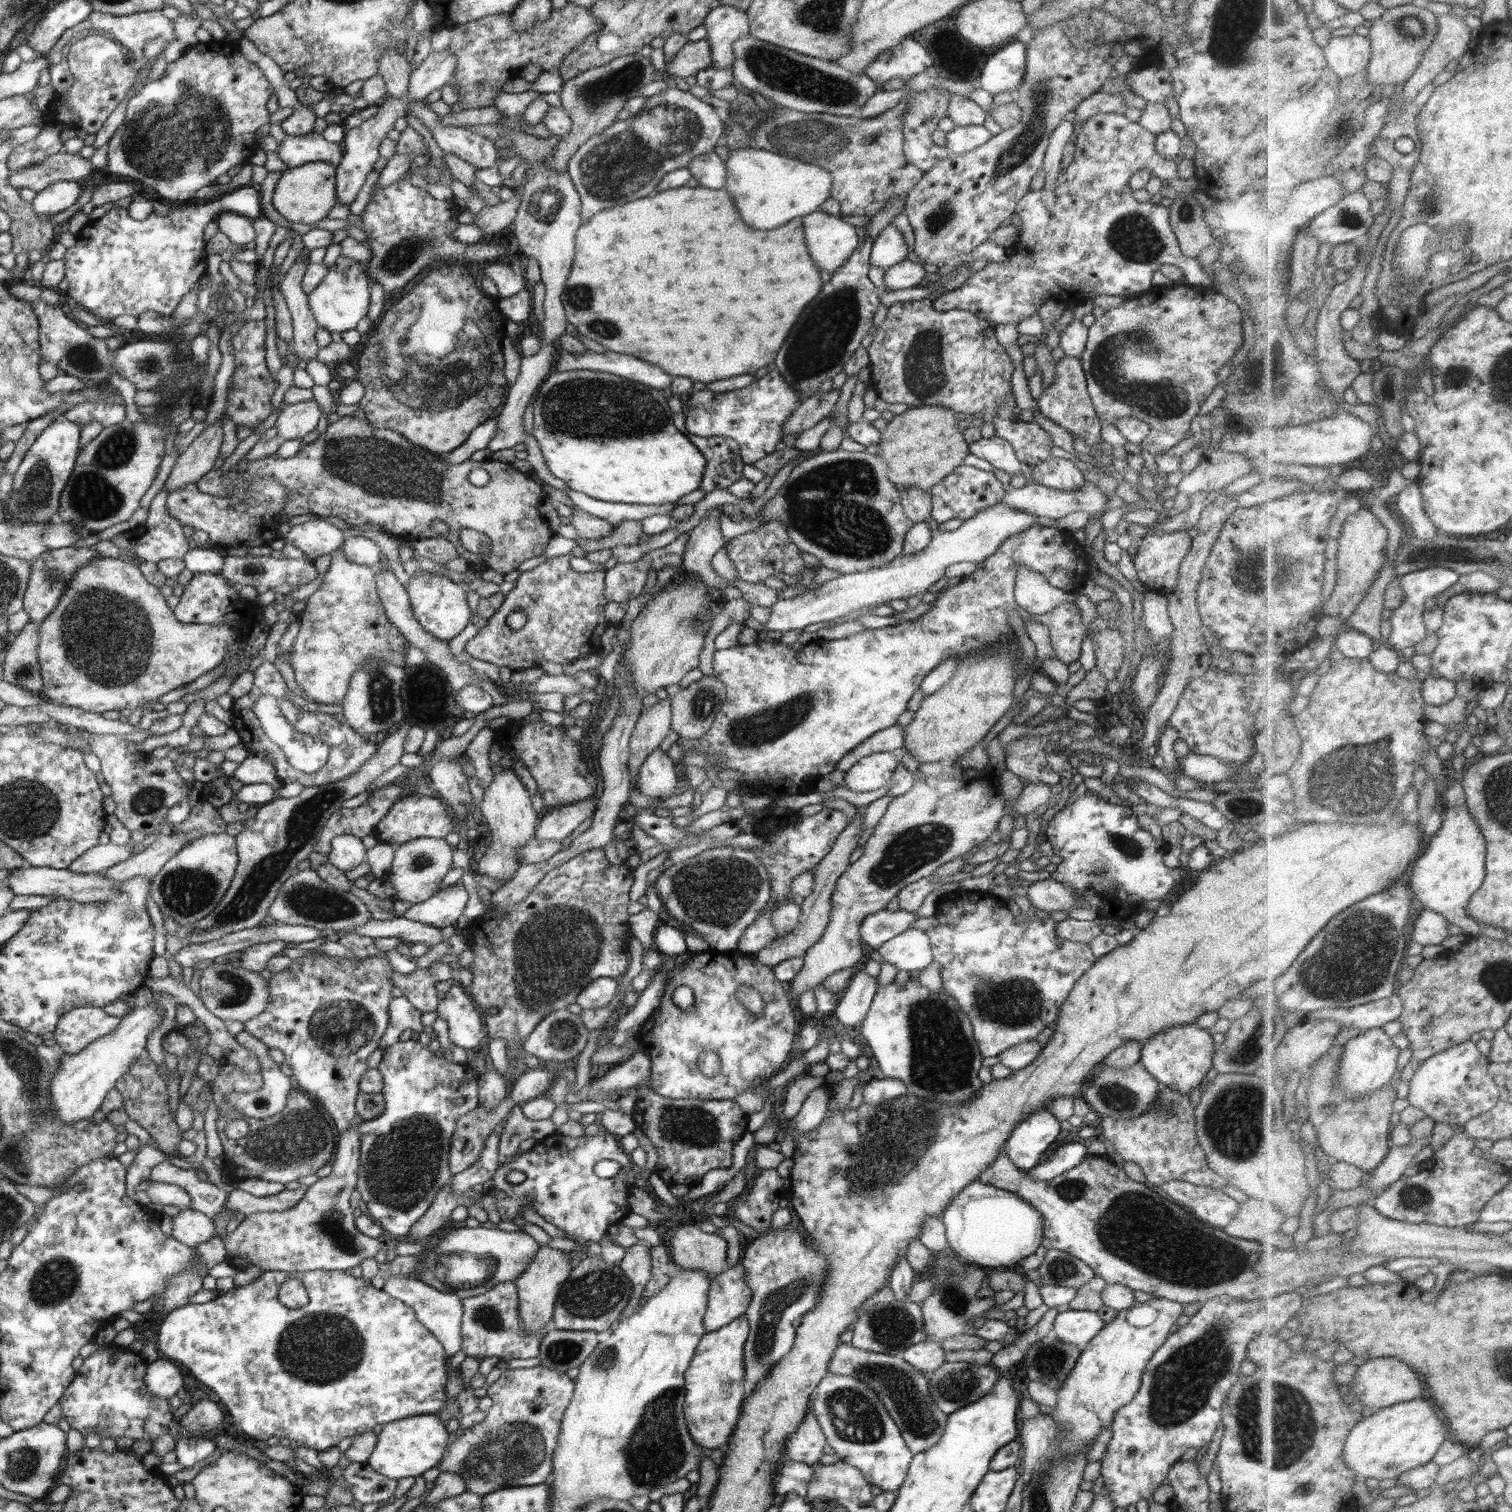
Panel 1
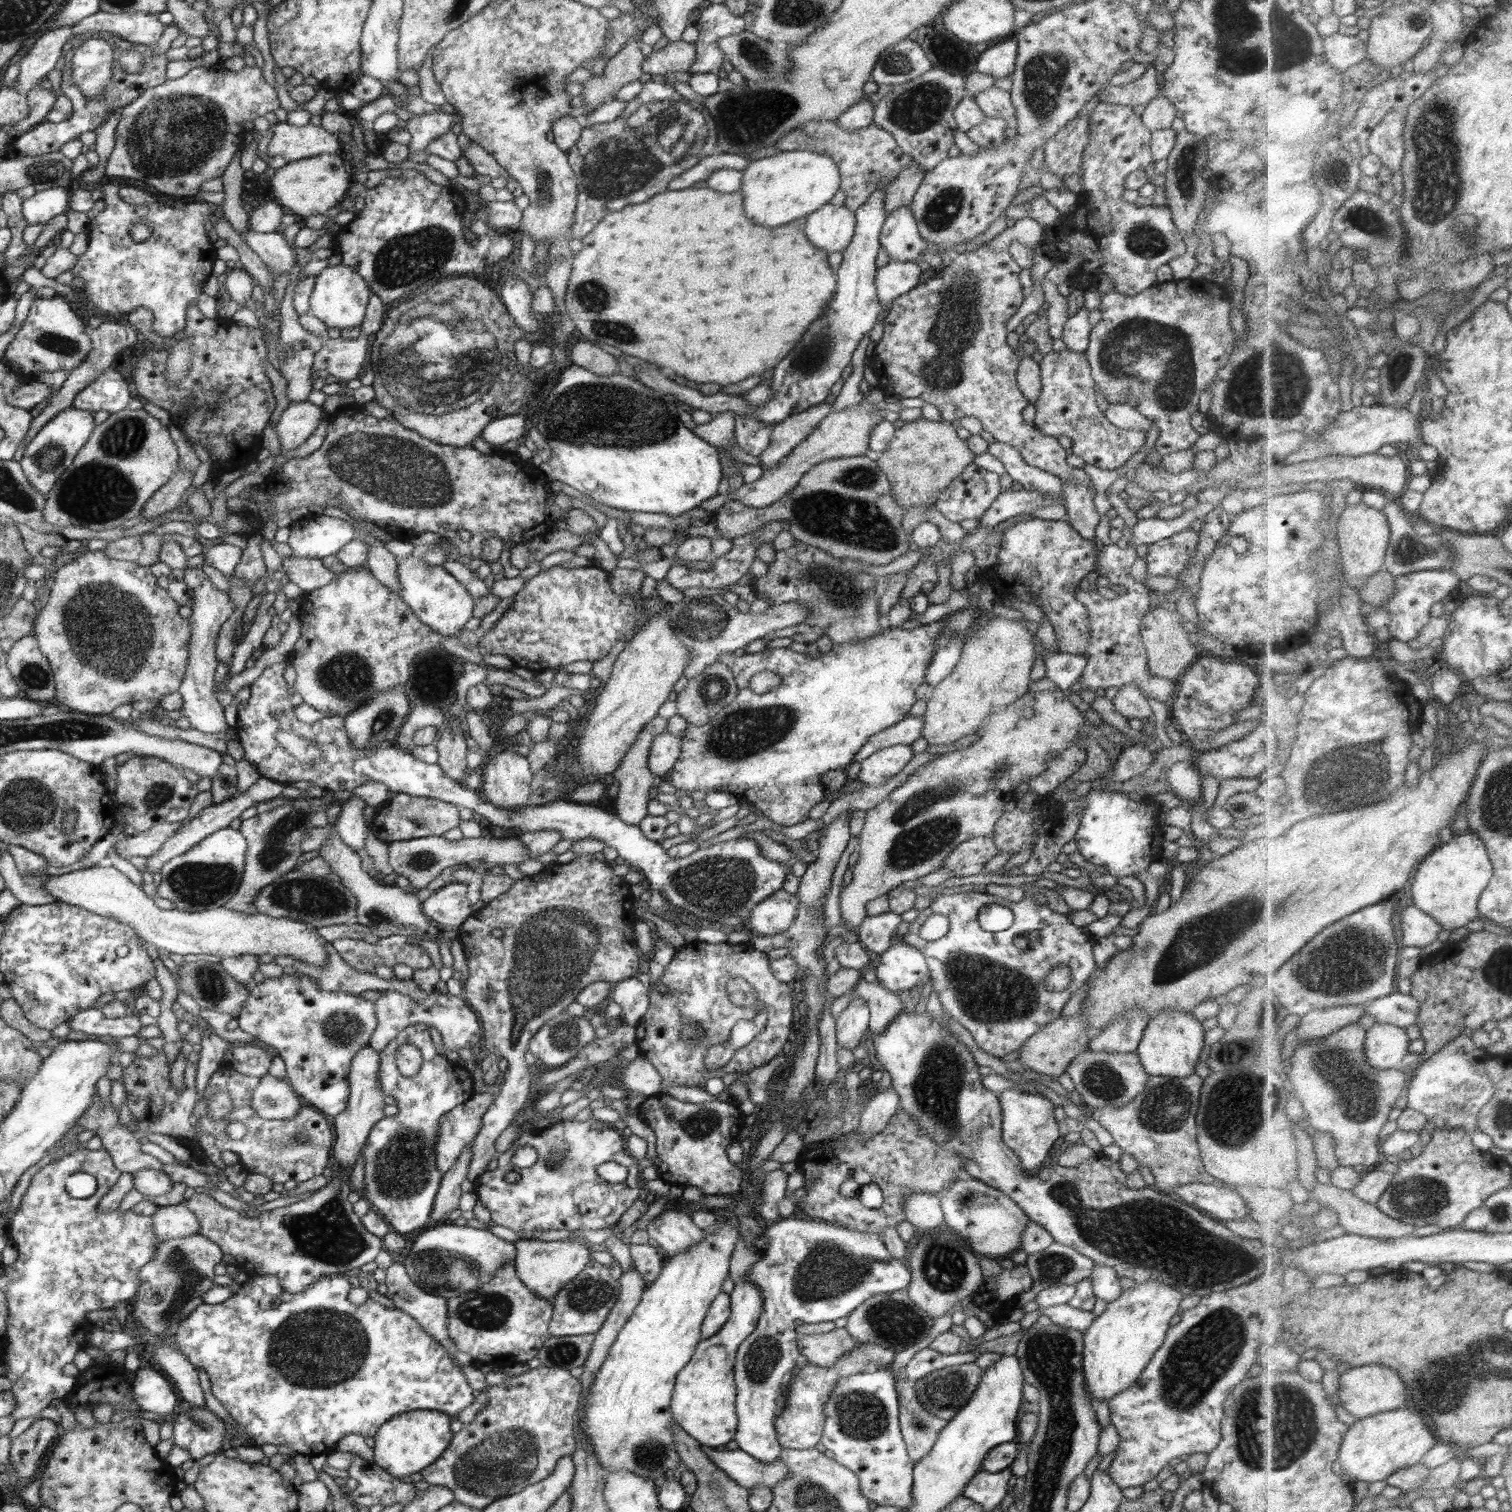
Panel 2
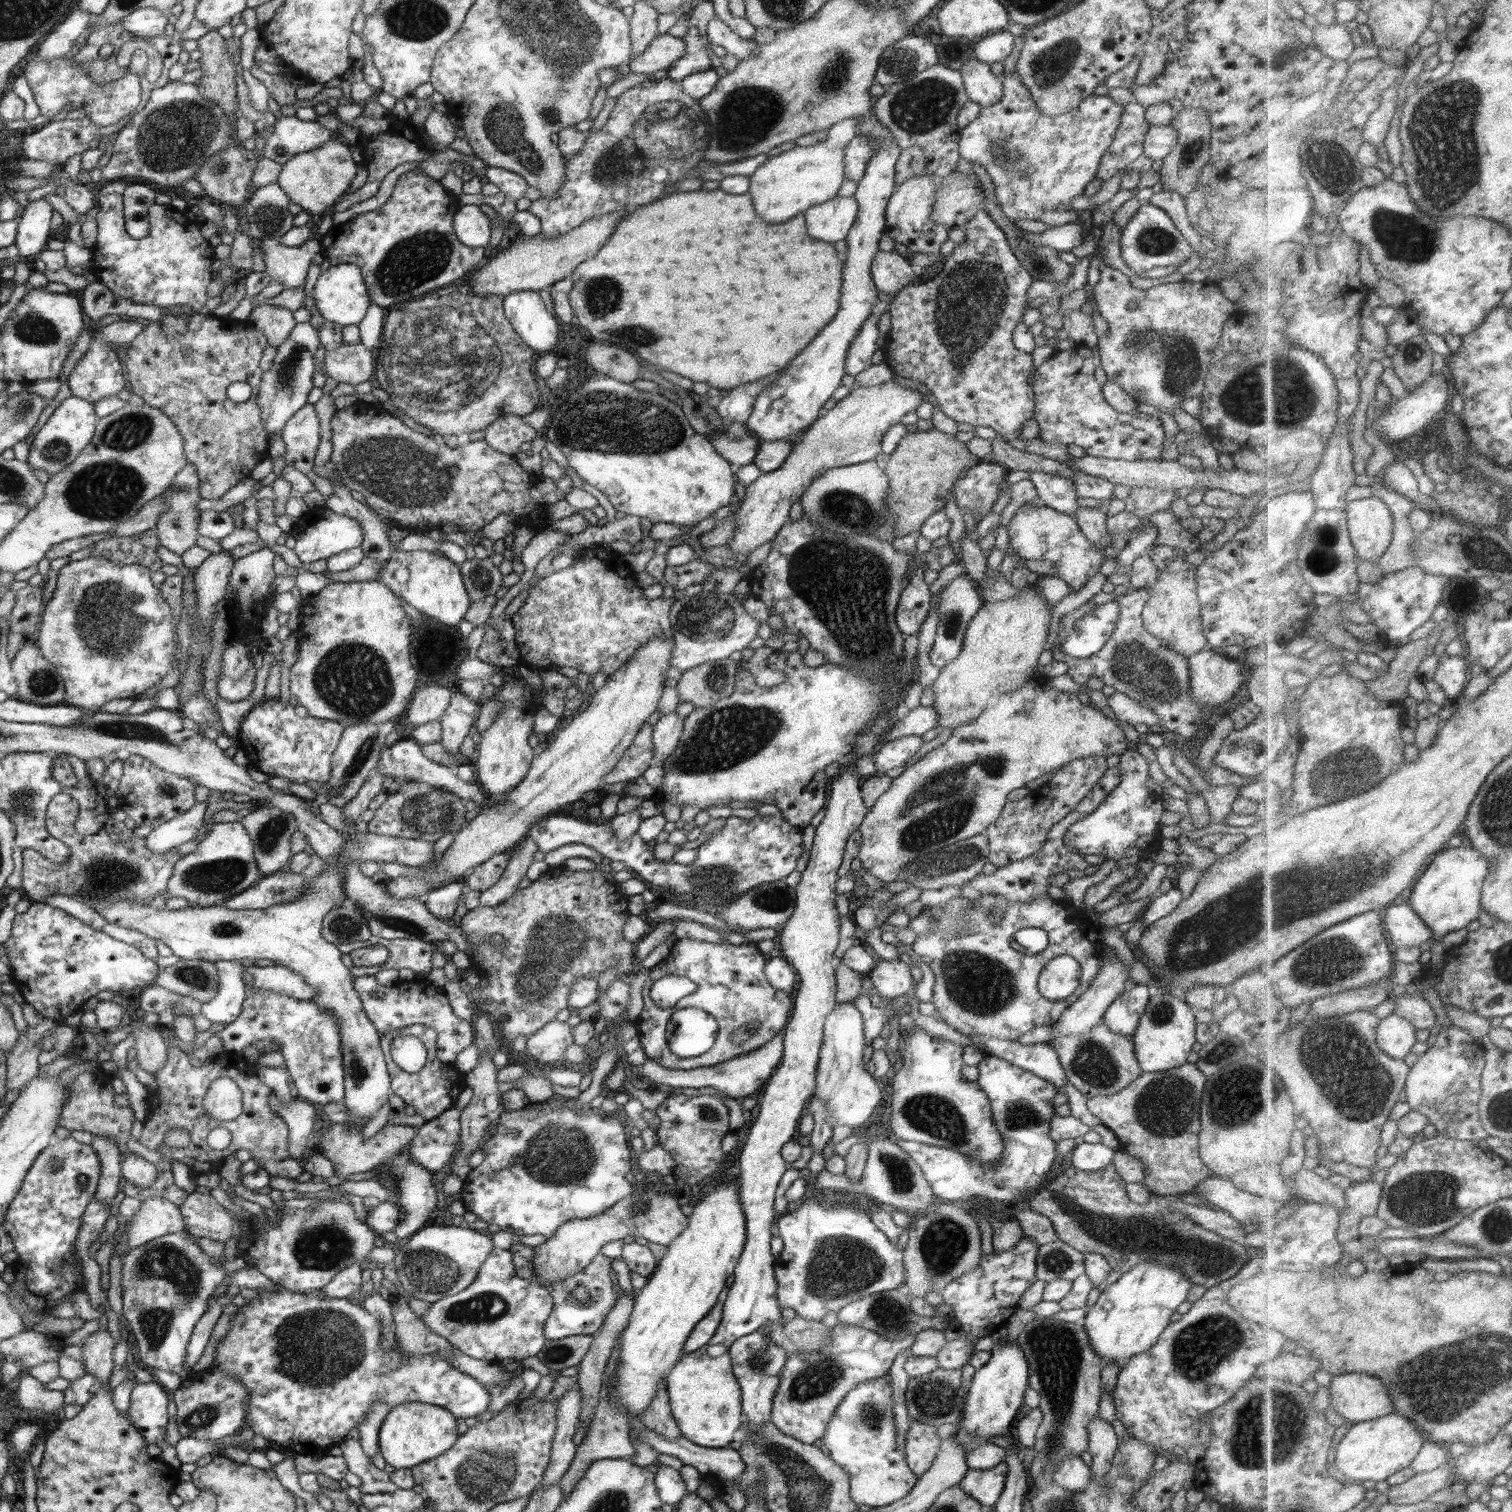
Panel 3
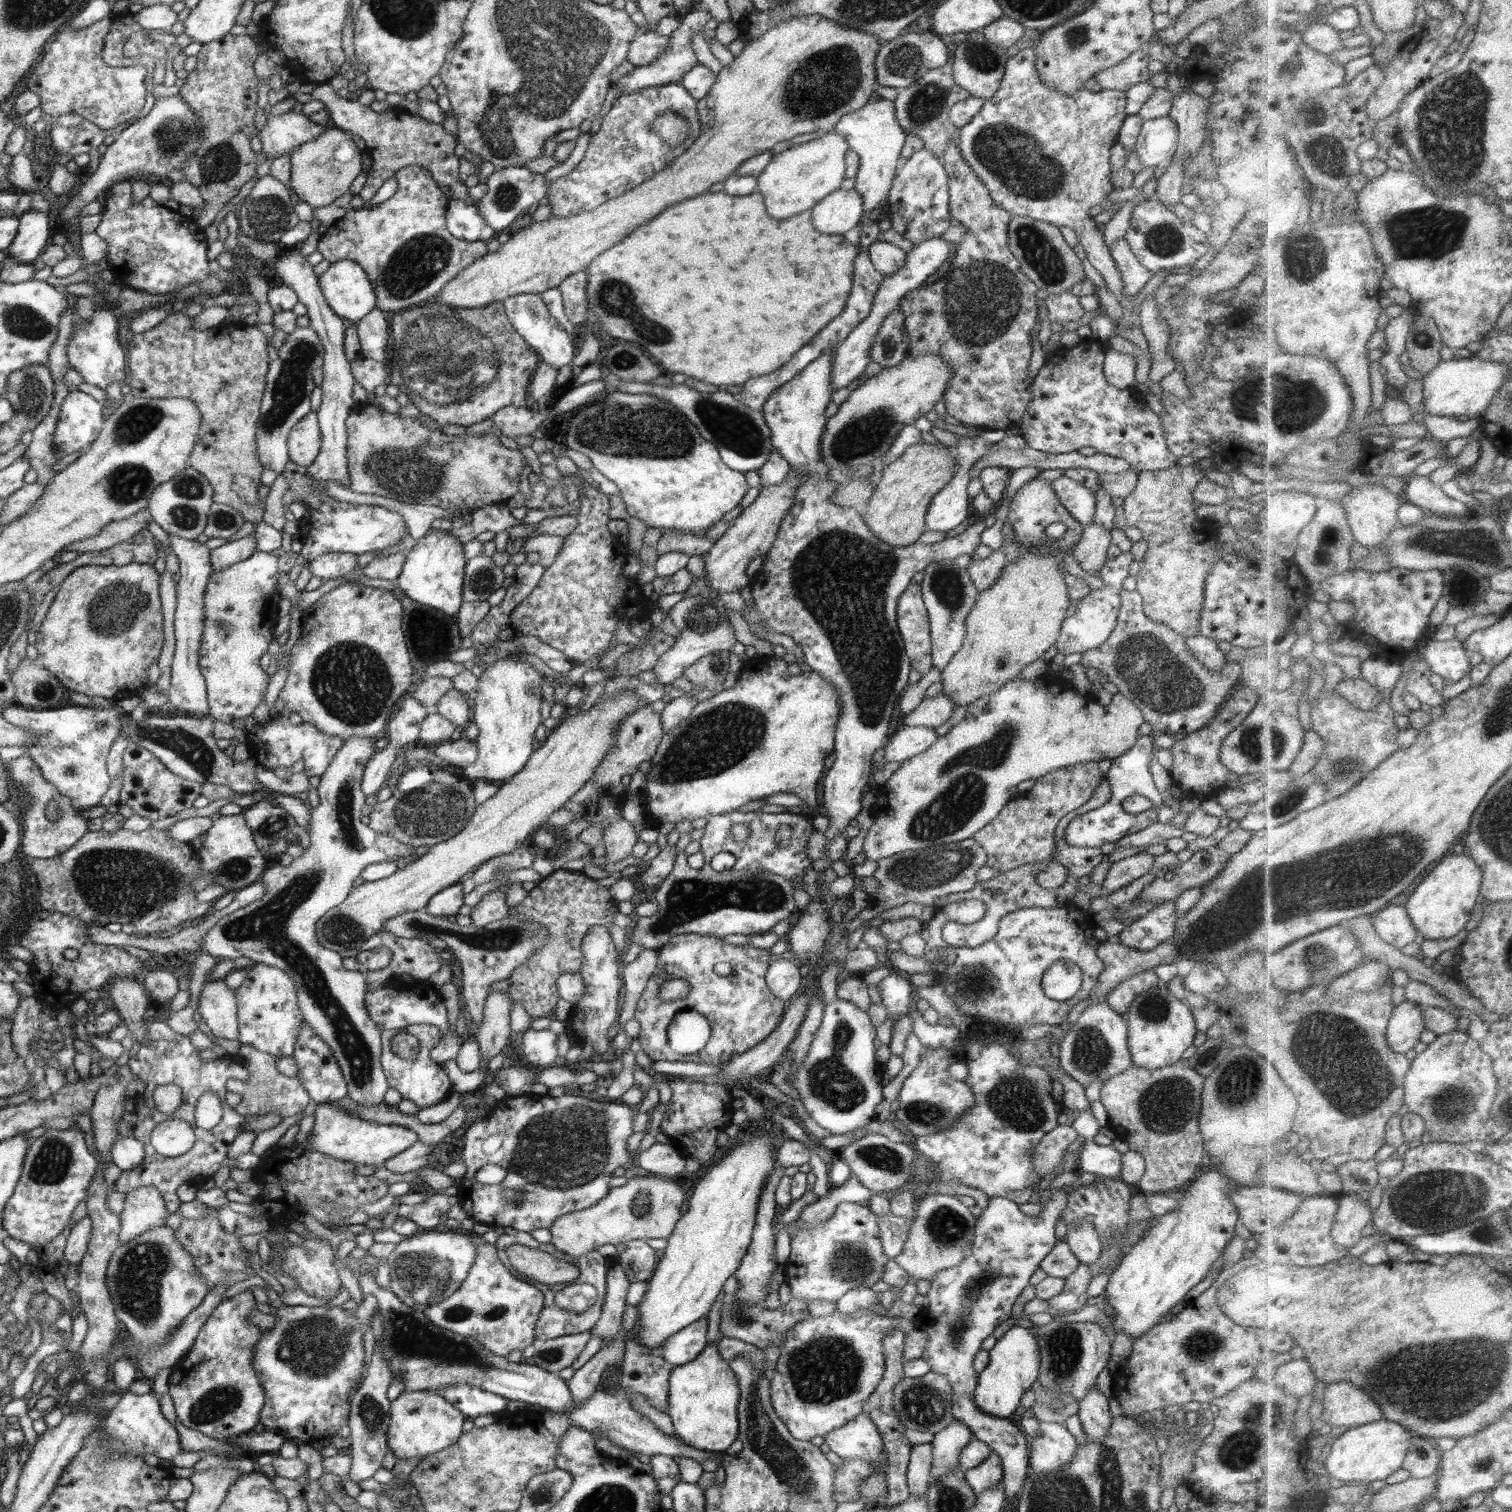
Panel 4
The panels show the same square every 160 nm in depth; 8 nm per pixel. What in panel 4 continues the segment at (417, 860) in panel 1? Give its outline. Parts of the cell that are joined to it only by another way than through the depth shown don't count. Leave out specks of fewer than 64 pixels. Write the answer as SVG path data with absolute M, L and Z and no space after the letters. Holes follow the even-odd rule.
M350 737L345 740L317 788L320 804L311 808L310 812L310 847L303 849L303 853L286 867L280 865L277 860L274 861L261 878L262 884L266 886L266 895L218 920L208 929L198 950L220 960L234 960L246 956L256 963L287 971L299 988L300 1010L304 1020L313 1028L314 1034L323 1038L334 1051L346 1078L347 1089L350 1091L347 1096L362 1107L382 1103L390 1086L380 1066L380 1026L367 1010L366 975L360 971L347 970L342 965L344 956L320 942L317 925L328 911L347 901L354 889L354 880L361 875L366 866L380 862L410 861L418 856L413 851L415 846L398 842L392 836L379 834L361 822L361 807L364 806L367 797L362 790L363 774L368 761L374 757L374 752L374 738Z

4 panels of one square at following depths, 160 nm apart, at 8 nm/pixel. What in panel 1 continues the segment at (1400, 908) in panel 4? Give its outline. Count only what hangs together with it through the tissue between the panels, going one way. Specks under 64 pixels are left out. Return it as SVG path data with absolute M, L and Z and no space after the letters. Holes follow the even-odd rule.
M1424 909L1416 921L1413 940L1423 946L1444 944L1450 936L1450 923L1444 914Z

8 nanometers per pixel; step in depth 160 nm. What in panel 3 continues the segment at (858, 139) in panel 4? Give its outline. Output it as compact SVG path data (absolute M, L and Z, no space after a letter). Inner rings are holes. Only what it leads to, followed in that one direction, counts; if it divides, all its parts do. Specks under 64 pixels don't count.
M873 112L861 117L858 134L873 138L875 155L866 167L864 176L857 183L853 197L857 200L858 214L854 224L845 238L847 246L842 270L842 296L840 296L840 310L834 320L822 328L822 332L798 354L788 368L783 369L781 375L773 380L760 394L752 406L752 414L745 422L749 430L755 432L762 441L788 439L795 443L812 423L816 422L824 412L825 403L832 398L834 390L840 386L845 374L845 360L848 347L852 340L860 333L862 324L872 315L872 309L878 302L878 290L873 284L871 276L872 259L879 251L878 243L885 233L885 212L888 199L895 191L894 165L902 152L891 132L882 126L873 116Z

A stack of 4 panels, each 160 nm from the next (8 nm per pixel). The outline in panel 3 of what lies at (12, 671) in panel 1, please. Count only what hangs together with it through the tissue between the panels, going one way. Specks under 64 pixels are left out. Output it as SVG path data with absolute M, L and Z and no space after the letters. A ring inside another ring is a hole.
M26 643L18 649L11 669L19 685L18 699L44 706L65 704L63 678L35 643Z

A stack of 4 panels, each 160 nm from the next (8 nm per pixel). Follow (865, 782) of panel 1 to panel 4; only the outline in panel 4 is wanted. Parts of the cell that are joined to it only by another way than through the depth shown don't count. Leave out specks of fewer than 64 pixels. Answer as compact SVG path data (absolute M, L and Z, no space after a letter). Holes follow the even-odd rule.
M906 726L902 727L893 736L884 748L885 763L902 763L922 752L928 750L936 742L938 735L934 728L927 726Z

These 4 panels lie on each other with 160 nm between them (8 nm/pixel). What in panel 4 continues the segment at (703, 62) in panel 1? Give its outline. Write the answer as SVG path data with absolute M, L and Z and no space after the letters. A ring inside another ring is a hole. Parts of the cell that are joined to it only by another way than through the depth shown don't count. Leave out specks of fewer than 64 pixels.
M655 30L641 33L631 40L627 60L636 67L648 66L669 46L670 36L661 36Z

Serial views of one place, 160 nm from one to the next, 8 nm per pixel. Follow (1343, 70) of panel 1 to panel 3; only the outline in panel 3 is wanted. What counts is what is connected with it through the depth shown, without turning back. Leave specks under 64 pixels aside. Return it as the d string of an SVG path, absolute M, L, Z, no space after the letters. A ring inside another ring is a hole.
M1336 20L1330 25L1323 25L1317 21L1312 28L1314 30L1314 40L1326 56L1336 60L1348 61L1352 58L1357 44L1352 37L1352 31L1346 25L1340 24Z

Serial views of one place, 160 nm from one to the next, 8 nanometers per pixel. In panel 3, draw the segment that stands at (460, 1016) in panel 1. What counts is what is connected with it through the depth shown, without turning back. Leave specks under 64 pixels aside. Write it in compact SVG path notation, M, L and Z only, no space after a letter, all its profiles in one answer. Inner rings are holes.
M360 976L353 978L355 990L363 1001L363 1011L380 1032L380 1037L412 1025L424 1025L438 1033L436 1057L447 1064L454 1064L457 1054L473 1044L474 1030L472 1020L459 1018L452 1011L446 993L422 977L414 981L401 981L391 987L380 985L375 977Z

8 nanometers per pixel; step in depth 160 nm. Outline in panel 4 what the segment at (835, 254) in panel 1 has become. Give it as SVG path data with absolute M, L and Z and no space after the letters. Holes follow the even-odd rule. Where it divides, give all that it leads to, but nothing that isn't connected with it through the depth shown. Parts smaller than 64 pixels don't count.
M838 189L811 208L814 230L824 234L844 234L860 225L863 198L855 189Z

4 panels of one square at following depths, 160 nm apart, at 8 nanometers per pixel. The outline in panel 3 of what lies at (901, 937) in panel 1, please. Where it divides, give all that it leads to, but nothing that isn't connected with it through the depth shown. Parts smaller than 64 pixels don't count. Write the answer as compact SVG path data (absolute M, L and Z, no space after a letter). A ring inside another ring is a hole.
M896 959L882 960L878 966L872 967L867 976L872 980L877 994L882 998L898 998L914 990L916 982L906 962Z

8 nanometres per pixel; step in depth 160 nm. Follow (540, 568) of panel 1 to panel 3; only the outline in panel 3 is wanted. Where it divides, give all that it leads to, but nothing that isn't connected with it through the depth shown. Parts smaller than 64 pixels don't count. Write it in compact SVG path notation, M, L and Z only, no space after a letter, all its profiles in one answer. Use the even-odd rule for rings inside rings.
M601 547L584 548L574 557L576 563L571 567L554 570L554 573L539 579L511 618L521 663L538 670L570 666L589 676L604 673L609 677L628 662L649 638L672 637L670 609L673 600L646 597L642 593L643 588L636 584L636 574L626 567L622 557Z

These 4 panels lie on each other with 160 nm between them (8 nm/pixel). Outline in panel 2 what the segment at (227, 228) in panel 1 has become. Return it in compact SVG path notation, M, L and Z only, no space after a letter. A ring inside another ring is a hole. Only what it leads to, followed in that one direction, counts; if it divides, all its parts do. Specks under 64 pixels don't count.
M248 229L244 232L243 239L272 270L274 278L282 274L290 274L292 268L296 266L297 256L282 234Z

